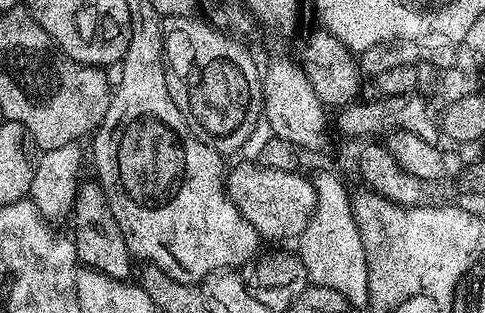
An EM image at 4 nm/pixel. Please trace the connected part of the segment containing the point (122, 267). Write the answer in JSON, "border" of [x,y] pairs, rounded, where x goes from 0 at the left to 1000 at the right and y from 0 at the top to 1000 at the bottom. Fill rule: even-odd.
{"border":[[[175,572],[161,588],[159,633],[153,639],[146,684],[148,706],[146,767],[159,796],[161,837],[173,856],[194,859],[223,885],[258,891],[268,882],[264,872],[270,812],[258,773],[254,738],[221,649],[221,623],[212,610],[206,578],[198,572],[177,578]]]}

